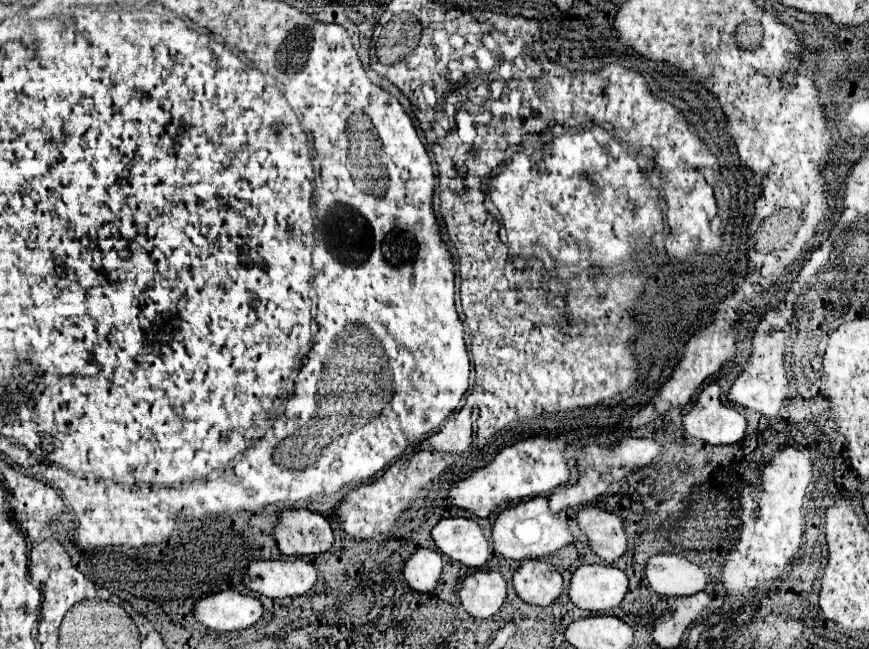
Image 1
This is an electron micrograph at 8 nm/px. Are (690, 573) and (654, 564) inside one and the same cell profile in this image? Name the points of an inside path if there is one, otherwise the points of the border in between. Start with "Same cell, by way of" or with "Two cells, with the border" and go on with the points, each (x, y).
Same cell, by way of (672, 566)

